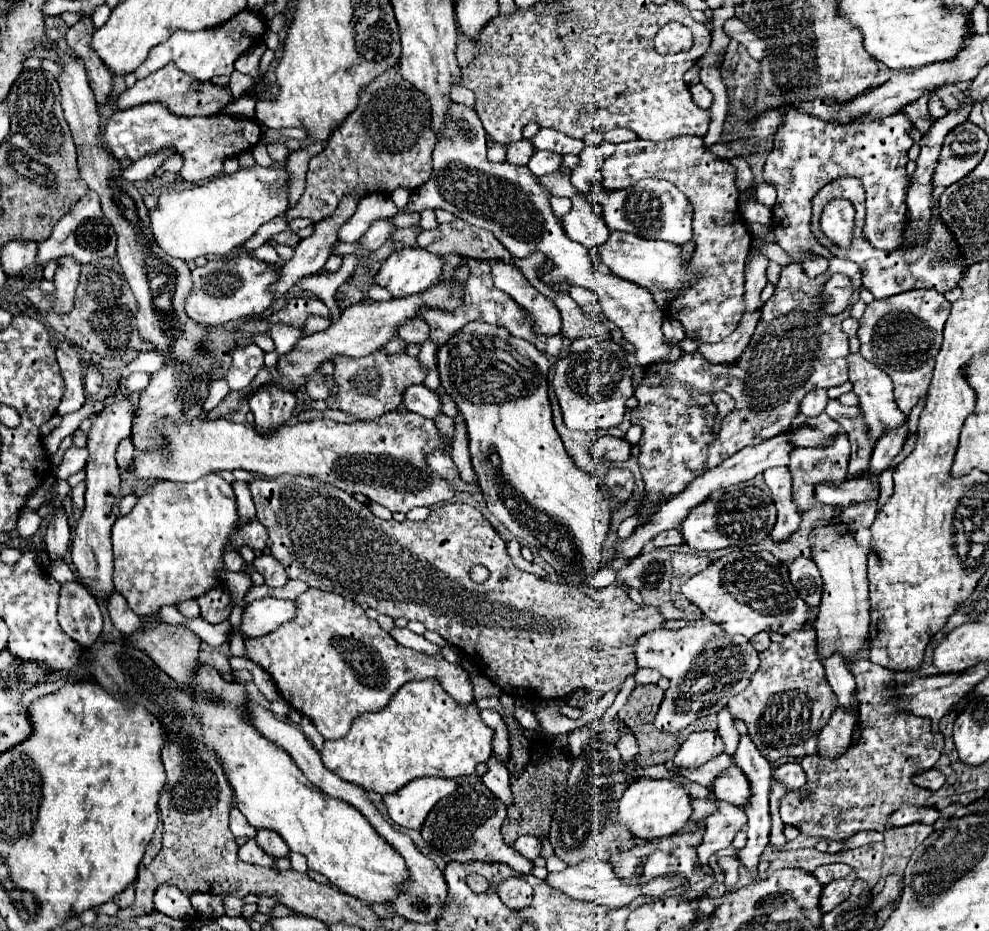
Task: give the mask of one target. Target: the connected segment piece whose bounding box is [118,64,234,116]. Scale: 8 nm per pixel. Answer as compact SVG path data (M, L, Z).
M168 64L164 68L160 68L158 72L150 74L144 80L138 80L132 88L128 88L124 94L120 94L118 98L118 108L132 108L138 106L142 102L162 102L170 108L170 112L178 114L178 116L214 116L218 112L222 112L228 104L234 102L234 96L230 90L212 84L212 82L202 82L196 80L188 74L184 74L182 70L178 70L174 64Z

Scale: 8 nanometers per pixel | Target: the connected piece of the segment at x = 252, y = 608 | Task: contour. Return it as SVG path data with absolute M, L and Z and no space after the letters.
M262 598L250 602L240 620L242 638L260 638L276 630L286 620L292 620L296 614L296 604L290 600Z

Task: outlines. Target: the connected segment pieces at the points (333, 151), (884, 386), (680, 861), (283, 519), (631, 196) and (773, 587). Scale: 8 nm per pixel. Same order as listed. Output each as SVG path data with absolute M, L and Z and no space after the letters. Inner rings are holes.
M398 66L390 68L382 76L378 76L360 98L358 108L344 120L344 124L332 132L328 138L326 148L310 160L306 190L296 208L286 212L288 220L294 218L310 218L312 222L320 222L322 218L332 216L340 198L348 192L358 192L360 196L382 192L390 196L398 186L406 186L410 190L420 188L432 176L432 150L436 146L436 136L430 130L430 104L426 102L424 94L414 90L410 82L406 82L398 74Z
M850 354L848 358L850 366L850 382L854 384L854 392L860 396L860 408L862 408L862 416L866 418L868 426L870 426L870 436L882 436L888 430L900 428L906 424L906 416L898 410L896 402L894 402L894 394L892 394L892 382L888 374L882 374L882 370L878 370L872 362L866 362L866 358L862 358L862 354Z
M698 832L672 834L670 838L654 838L650 842L640 842L632 850L612 856L614 872L618 874L618 878L630 884L644 884L656 876L682 876L688 880L688 886L682 888L682 894L692 900L700 900L714 882L714 872L710 868L704 868L704 864L700 864L698 860L696 848L700 846L700 842L702 834Z
M278 476L272 480L258 478L250 484L258 520L266 526L272 540L272 556L284 566L288 578L302 580L310 588L340 594L374 608L378 614L392 618L418 620L426 630L438 632L448 644L458 646L482 660L482 672L516 698L528 702L562 700L580 688L608 692L638 670L634 658L636 640L652 630L662 628L664 618L654 606L638 606L628 596L628 586L596 590L590 586L552 584L534 574L518 570L506 554L506 544L470 504L442 504L422 522L396 522L376 518L366 504L360 504L348 492L342 492L316 478ZM484 564L490 572L482 584L470 578L470 568ZM512 620L528 620L528 632L510 624Z
M660 178L640 180L624 190L599 190L588 194L592 202L602 206L602 216L610 230L622 230L646 240L664 240L672 244L686 244L692 240L692 206L690 200L670 182Z
M734 550L690 578L682 586L682 592L706 618L718 622L728 634L744 634L746 638L752 638L764 630L786 636L804 628L808 622L808 604L792 586L788 568L770 552Z

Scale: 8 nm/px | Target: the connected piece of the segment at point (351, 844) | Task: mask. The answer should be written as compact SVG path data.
M202 664L194 676L194 682L202 686L206 692L214 694L218 702L208 702L208 700L198 700L196 706L196 718L202 722L204 730L204 744L210 746L224 768L224 774L236 794L236 806L238 810L246 816L246 820L258 828L258 830L272 830L284 842L290 846L292 852L304 854L308 860L308 868L324 874L332 886L336 886L340 892L346 892L350 896L356 896L358 900L364 900L368 904L392 904L398 894L406 892L404 884L410 880L406 862L402 856L392 848L386 846L382 836L370 826L370 822L350 804L336 800L328 794L322 794L314 784L306 780L306 776L298 770L298 766L288 758L288 754L274 746L270 740L266 740L246 718L246 688L240 682L224 682L220 674L208 666Z

